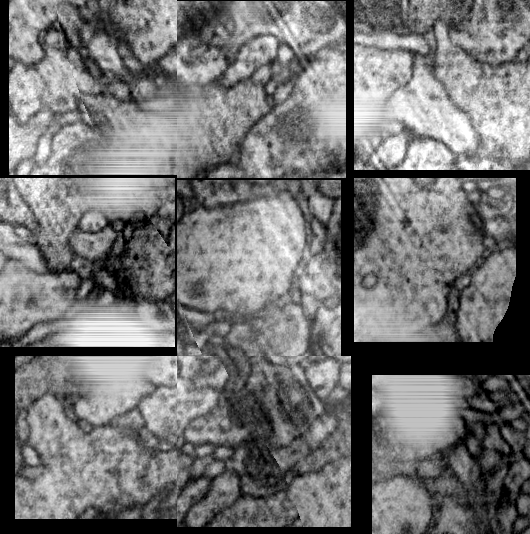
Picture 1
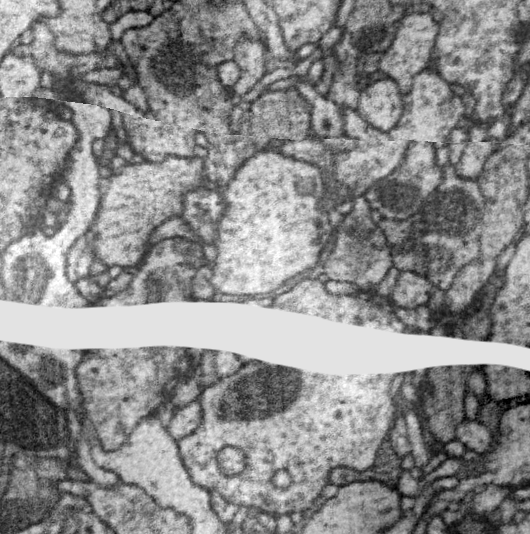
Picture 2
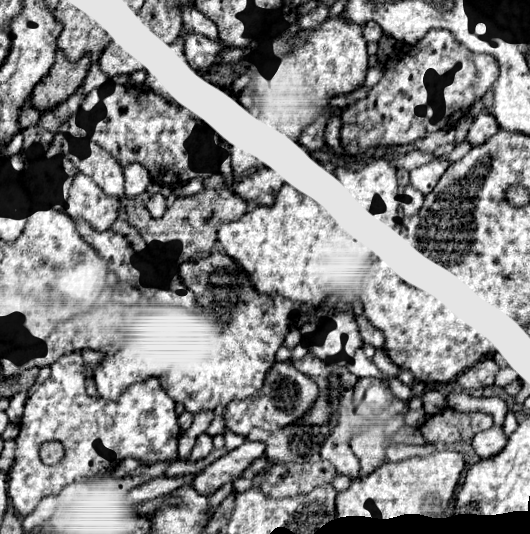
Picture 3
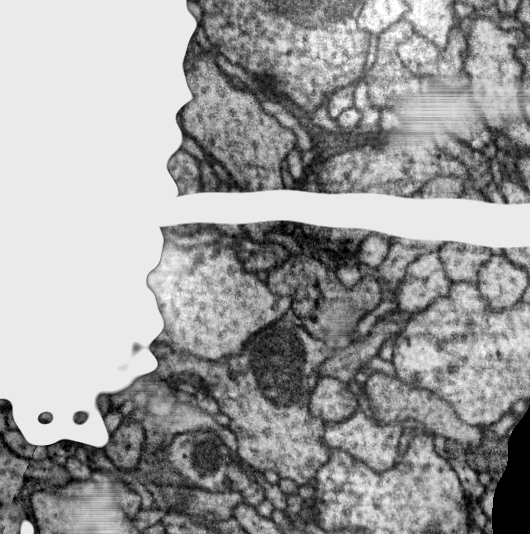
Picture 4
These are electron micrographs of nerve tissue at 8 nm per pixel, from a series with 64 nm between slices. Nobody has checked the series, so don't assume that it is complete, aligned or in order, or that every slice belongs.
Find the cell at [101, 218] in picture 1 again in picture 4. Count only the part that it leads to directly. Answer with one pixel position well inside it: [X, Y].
[374, 250]

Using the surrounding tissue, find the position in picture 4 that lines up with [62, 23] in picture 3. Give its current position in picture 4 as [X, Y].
[464, 70]

